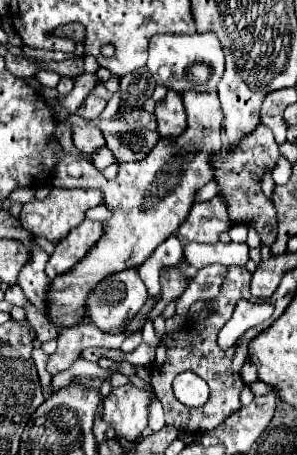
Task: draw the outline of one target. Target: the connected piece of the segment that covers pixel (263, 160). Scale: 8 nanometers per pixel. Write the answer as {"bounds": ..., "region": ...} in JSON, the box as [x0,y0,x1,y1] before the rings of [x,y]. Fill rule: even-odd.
{"bounds":[215,125,281,245],"region":[[[259,125],[259,129],[255,129],[255,133],[251,133],[251,137],[243,141],[243,145],[239,145],[239,153],[235,153],[235,157],[225,157],[223,153],[215,159],[215,181],[219,183],[219,193],[227,193],[231,221],[235,221],[235,225],[253,225],[265,245],[275,243],[277,219],[273,203],[261,191],[261,179],[265,173],[271,173],[275,169],[279,157],[281,153],[275,143],[273,131],[265,125]]]}

